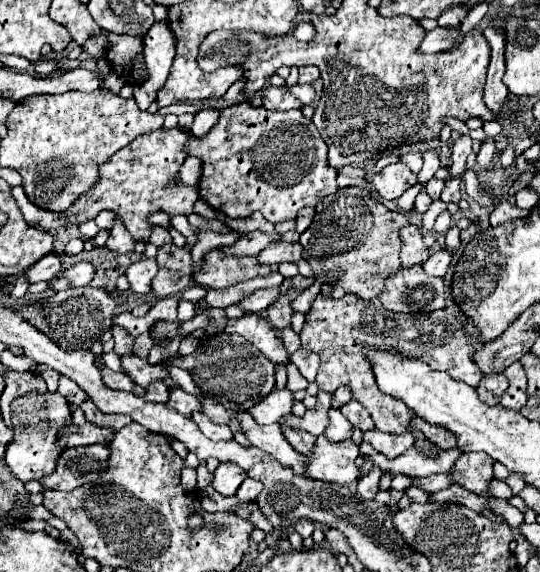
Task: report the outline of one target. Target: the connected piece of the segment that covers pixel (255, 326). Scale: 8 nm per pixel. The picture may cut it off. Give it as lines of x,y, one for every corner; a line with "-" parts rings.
246,313
240,319
234,319
226,325
226,333
242,335
246,341
256,345
272,363
288,363
288,353
282,345
282,339
268,325
268,321
256,313

